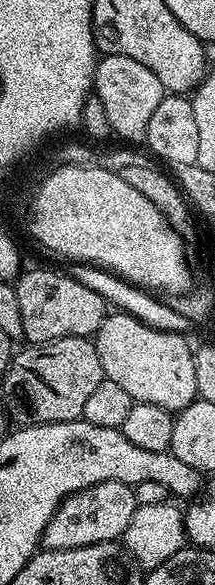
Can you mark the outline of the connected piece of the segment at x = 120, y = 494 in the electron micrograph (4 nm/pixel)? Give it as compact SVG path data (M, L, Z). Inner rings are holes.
M104 481L68 496L44 529L42 543L49 550L63 551L121 540L140 506L140 499L134 496L134 491L131 484Z

